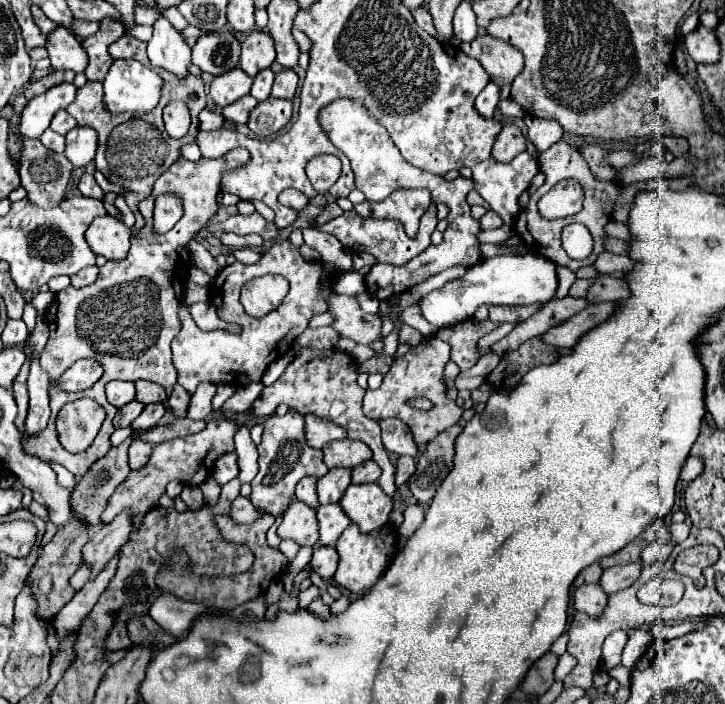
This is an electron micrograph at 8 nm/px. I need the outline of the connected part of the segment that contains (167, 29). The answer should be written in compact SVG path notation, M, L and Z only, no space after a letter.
M161 18L155 22L153 38L147 42L147 54L151 66L163 68L175 74L179 80L187 78L191 66L191 46L169 24L169 20Z

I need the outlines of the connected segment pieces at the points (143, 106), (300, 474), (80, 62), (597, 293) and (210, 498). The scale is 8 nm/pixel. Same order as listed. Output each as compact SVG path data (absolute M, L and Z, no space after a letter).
M137 60L111 66L103 80L105 106L111 112L149 112L159 102L161 78Z
M289 410L285 416L271 416L265 422L263 440L257 446L259 452L259 474L251 482L251 502L257 508L267 510L271 516L281 514L293 500L295 486L305 476L321 478L329 468L323 462L323 452L313 450L305 444L303 436L303 416L295 410Z
M55 28L47 36L45 48L49 50L49 60L55 70L83 72L87 66L89 56L81 48L79 40L67 28Z
M599 276L595 284L589 288L589 302L619 302L629 298L629 284L624 279L615 276Z
M209 476L199 488L203 490L203 498L205 498L205 504L207 504L207 506L217 504L217 500L219 500L219 492L221 492L221 486L219 486L211 476Z

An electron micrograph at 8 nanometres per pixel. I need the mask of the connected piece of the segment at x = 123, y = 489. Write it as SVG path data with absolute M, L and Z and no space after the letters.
M209 418L205 430L153 446L153 454L151 454L149 462L141 470L133 470L127 476L127 480L117 488L117 492L111 496L109 506L103 512L101 520L111 522L125 508L129 508L133 514L145 514L147 510L157 506L159 496L165 492L165 486L171 480L179 480L179 482L189 484L189 486L199 486L209 476L209 472L213 470L215 460L221 454L233 450L235 432L237 432L237 426L231 420L227 420L227 418Z

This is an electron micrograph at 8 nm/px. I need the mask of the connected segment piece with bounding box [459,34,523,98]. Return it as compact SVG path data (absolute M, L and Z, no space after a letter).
M489 34L477 36L473 42L461 44L459 48L475 58L489 72L491 80L501 86L501 98L509 98L511 84L523 70L523 54L515 46L509 46L509 42L501 42L501 38Z

